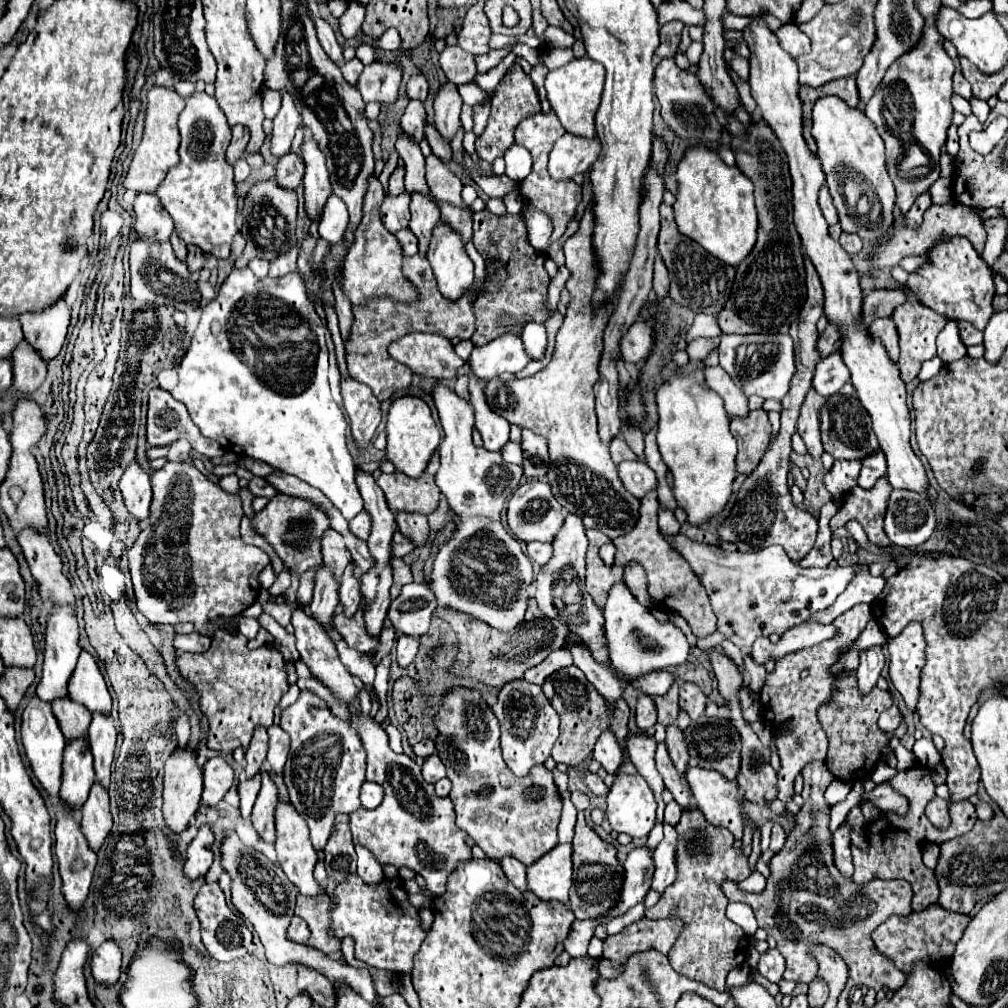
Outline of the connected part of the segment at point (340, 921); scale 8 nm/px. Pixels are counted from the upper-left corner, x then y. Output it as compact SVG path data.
M350 874L344 882L340 882L334 890L336 906L332 908L332 930L334 936L344 938L352 936L356 942L356 958L366 962L368 966L390 970L390 972L406 972L412 970L412 956L418 952L426 932L420 928L418 908L412 908L402 882L384 880L382 884L364 884L358 874Z

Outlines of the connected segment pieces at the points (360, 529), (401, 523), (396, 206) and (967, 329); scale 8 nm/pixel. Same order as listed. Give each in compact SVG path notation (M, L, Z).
M362 510L360 514L356 514L350 520L350 530L352 534L356 534L360 540L368 540L370 534L370 514L366 514L366 510Z
M396 514L398 530L410 538L416 546L424 544L428 538L428 520L424 514Z
M404 192L400 196L386 196L382 202L382 222L390 232L398 232L402 228L408 228L410 212L408 212L410 196Z
M960 322L960 338L966 346L970 344L982 344L982 330L974 330L974 326L970 326L970 322Z

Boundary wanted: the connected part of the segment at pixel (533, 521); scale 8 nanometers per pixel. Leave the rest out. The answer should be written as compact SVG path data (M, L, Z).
M532 480L522 484L508 502L508 528L516 540L522 542L554 542L554 534L558 534L558 526L562 526L562 506L554 498L550 486L540 480Z

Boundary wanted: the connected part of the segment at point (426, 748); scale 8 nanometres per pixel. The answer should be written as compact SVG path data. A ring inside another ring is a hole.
M424 738L424 740L420 740L412 750L414 750L416 756L426 758L426 756L434 754L434 740L432 740L432 738Z

